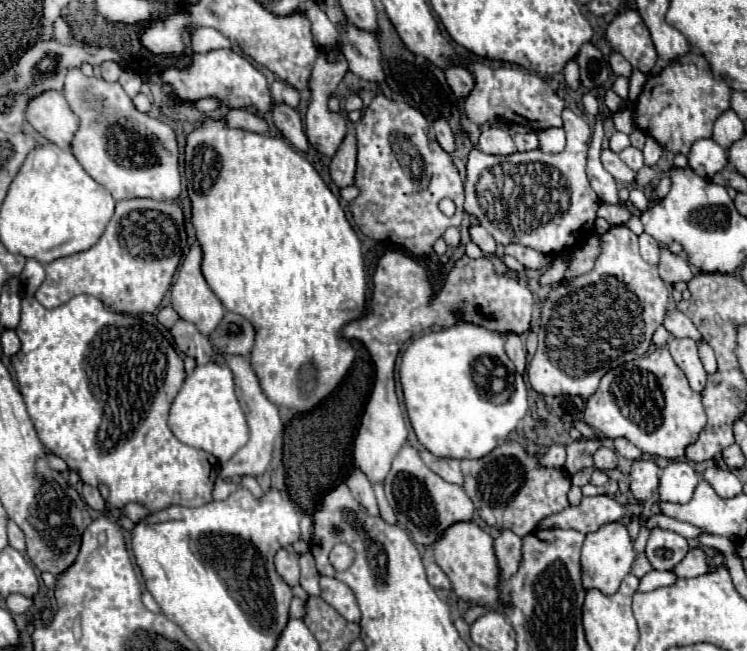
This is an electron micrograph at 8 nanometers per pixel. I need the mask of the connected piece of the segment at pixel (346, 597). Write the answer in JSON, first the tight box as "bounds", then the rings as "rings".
{"bounds":[321,577,361,621],"rings":[[[321,577],[321,597],[335,607],[347,621],[359,621],[361,611],[351,587],[335,577]]]}

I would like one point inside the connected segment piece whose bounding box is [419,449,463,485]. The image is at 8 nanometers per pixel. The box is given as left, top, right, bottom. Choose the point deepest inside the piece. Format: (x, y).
(445, 467)

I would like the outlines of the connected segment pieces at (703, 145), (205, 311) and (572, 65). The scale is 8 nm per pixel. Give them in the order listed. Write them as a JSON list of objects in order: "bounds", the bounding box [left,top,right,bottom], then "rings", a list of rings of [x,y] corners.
[{"bounds":[689,139,727,179],"rings":[[[699,139],[689,151],[689,167],[703,179],[711,179],[727,163],[727,153],[713,139]]]},{"bounds":[171,243,225,335],"rings":[[[197,243],[191,245],[191,249],[189,249],[181,269],[179,269],[177,281],[175,281],[173,289],[171,289],[171,305],[173,305],[173,309],[177,311],[177,315],[181,319],[193,323],[197,327],[197,331],[203,333],[203,335],[209,335],[225,315],[225,309],[223,309],[221,301],[209,289],[209,285],[207,285],[207,281],[205,281],[205,277],[201,273],[201,247]]]},{"bounds":[563,60,580,89],"rings":[[[574,60],[569,61],[564,69],[563,75],[567,85],[572,89],[577,89],[580,86],[580,71],[577,63]]]}]

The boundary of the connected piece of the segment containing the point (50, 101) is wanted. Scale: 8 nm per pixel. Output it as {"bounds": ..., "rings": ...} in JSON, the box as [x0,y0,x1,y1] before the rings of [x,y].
{"bounds":[25,91,79,149],"rings":[[[45,91],[31,99],[25,117],[37,133],[61,149],[71,147],[75,131],[79,129],[77,115],[71,111],[67,99],[57,91]]]}

